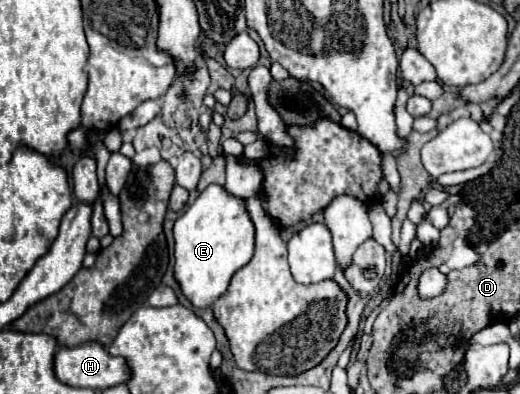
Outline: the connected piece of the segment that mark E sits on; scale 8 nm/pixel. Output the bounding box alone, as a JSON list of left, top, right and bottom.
[173,183,255,307]

